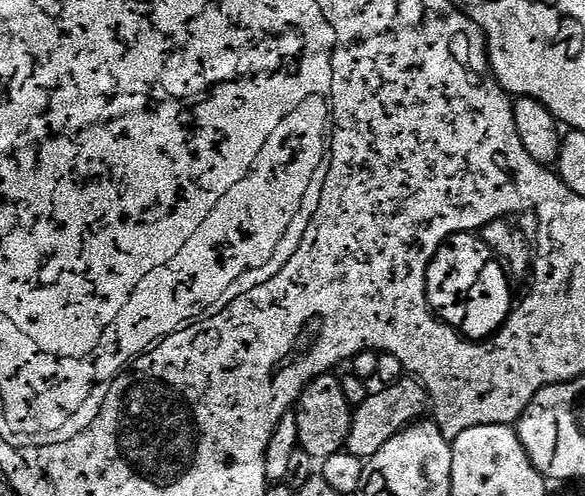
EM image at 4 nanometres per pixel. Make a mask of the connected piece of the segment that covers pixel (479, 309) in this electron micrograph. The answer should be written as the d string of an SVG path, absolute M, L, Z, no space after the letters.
M493 256L487 261L481 274L475 278L471 288L465 292L463 304L459 304L447 320L433 320L435 326L451 330L451 334L455 334L455 338L459 338L463 346L491 346L491 342L497 341L500 330L507 323L507 317L515 310L517 295L534 288L538 279L539 266L536 262L532 261L530 270L526 270L524 274L514 274L508 266L504 266Z

